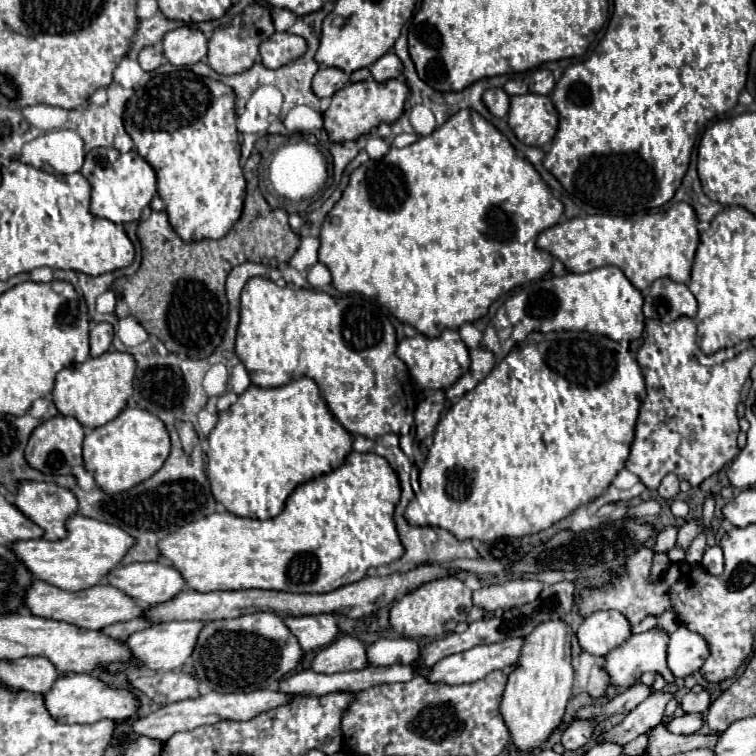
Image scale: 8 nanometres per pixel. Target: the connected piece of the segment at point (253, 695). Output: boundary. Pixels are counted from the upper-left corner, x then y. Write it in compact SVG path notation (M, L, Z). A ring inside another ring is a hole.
M255 690L255 692L239 692L239 694L209 692L209 694L205 694L201 698L195 698L195 700L173 702L169 706L161 706L157 712L135 720L133 722L133 734L149 736L149 738L157 738L157 740L165 742L175 732L181 732L181 730L193 730L197 726L215 724L215 722L221 722L221 720L251 720L251 718L259 716L267 710L279 708L279 706L289 704L293 700L295 700L293 694L285 694L285 692L279 692L279 690Z

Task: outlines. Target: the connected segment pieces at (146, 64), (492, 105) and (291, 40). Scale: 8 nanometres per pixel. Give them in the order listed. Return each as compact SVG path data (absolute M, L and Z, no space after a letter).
M147 46L139 52L139 64L143 70L151 72L163 64L163 54L159 50L155 50L155 46Z
M489 88L483 94L483 102L493 116L507 116L509 112L509 94L503 88Z
M275 32L271 38L261 42L261 58L267 68L285 66L301 58L307 50L307 42L291 32Z

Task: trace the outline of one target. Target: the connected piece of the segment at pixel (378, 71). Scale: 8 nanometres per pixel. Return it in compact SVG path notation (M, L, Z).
M389 52L389 54L381 56L369 70L377 82L385 82L391 78L399 78L403 72L403 66L401 66L401 60L397 58L397 54Z

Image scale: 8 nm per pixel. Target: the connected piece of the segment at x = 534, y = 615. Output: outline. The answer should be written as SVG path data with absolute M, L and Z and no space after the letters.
M565 580L565 582L557 582L553 586L545 586L541 596L531 602L531 604L525 604L525 606L517 606L517 608L507 608L505 614L501 618L483 618L483 620L477 620L477 622L471 622L469 628L463 632L463 634L447 634L443 640L435 640L427 646L421 648L421 658L419 662L425 664L425 666L433 666L437 664L439 660L443 660L445 656L451 656L451 654L457 654L457 652L465 652L465 650L471 650L473 646L479 646L479 644L491 644L491 642L503 642L505 638L517 638L517 636L529 636L541 622L547 622L547 620L555 620L555 618L561 618L565 614L569 614L575 606L575 596L577 596L577 580Z

